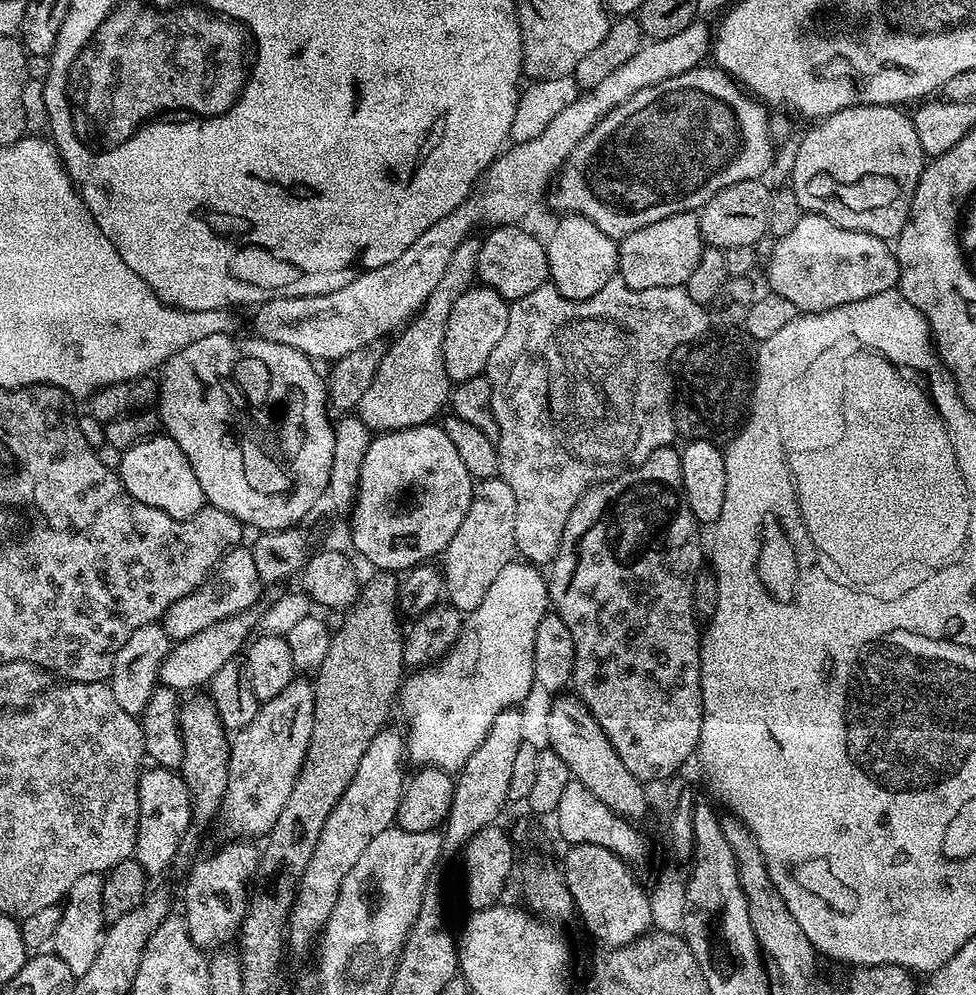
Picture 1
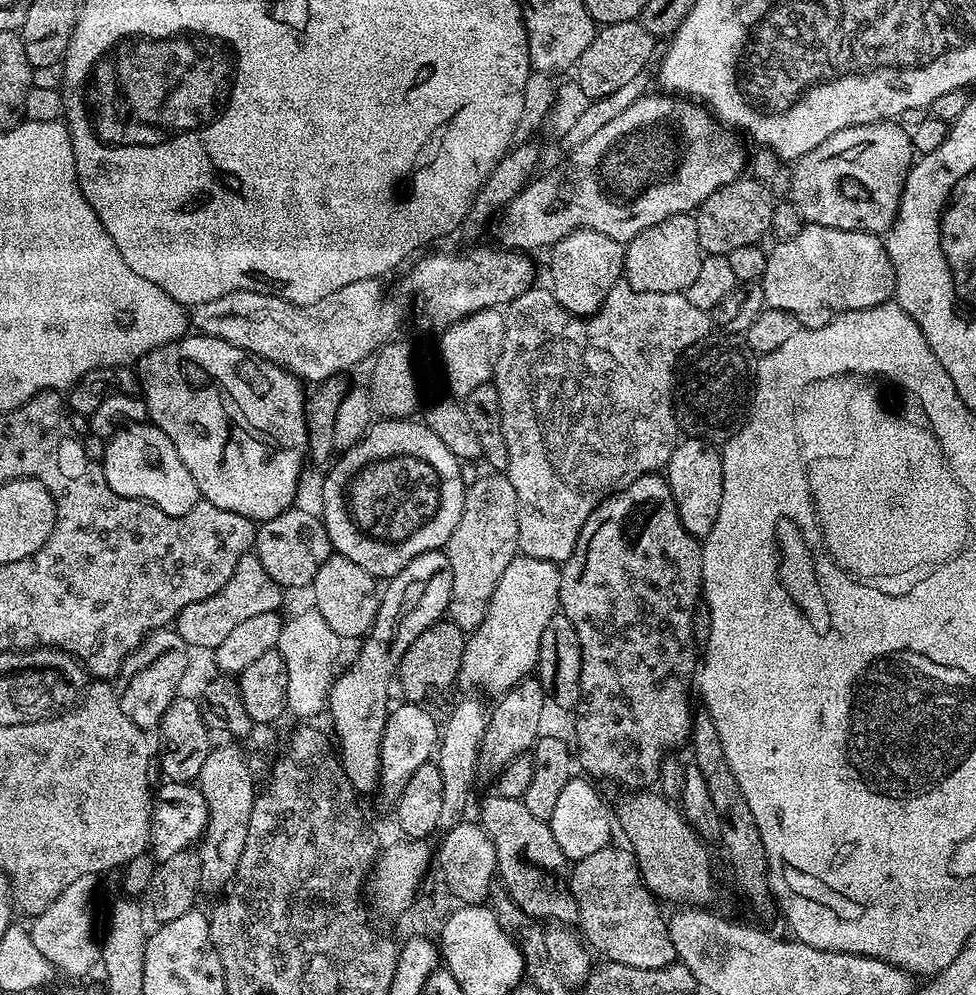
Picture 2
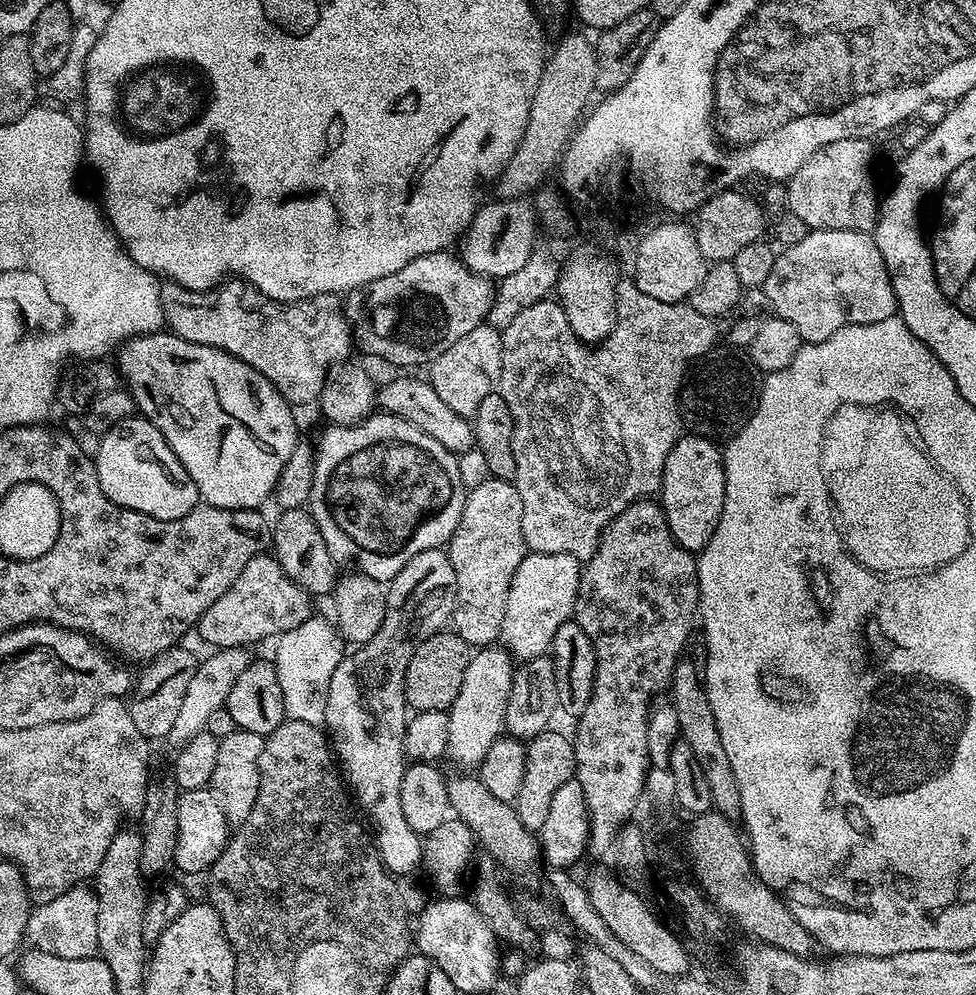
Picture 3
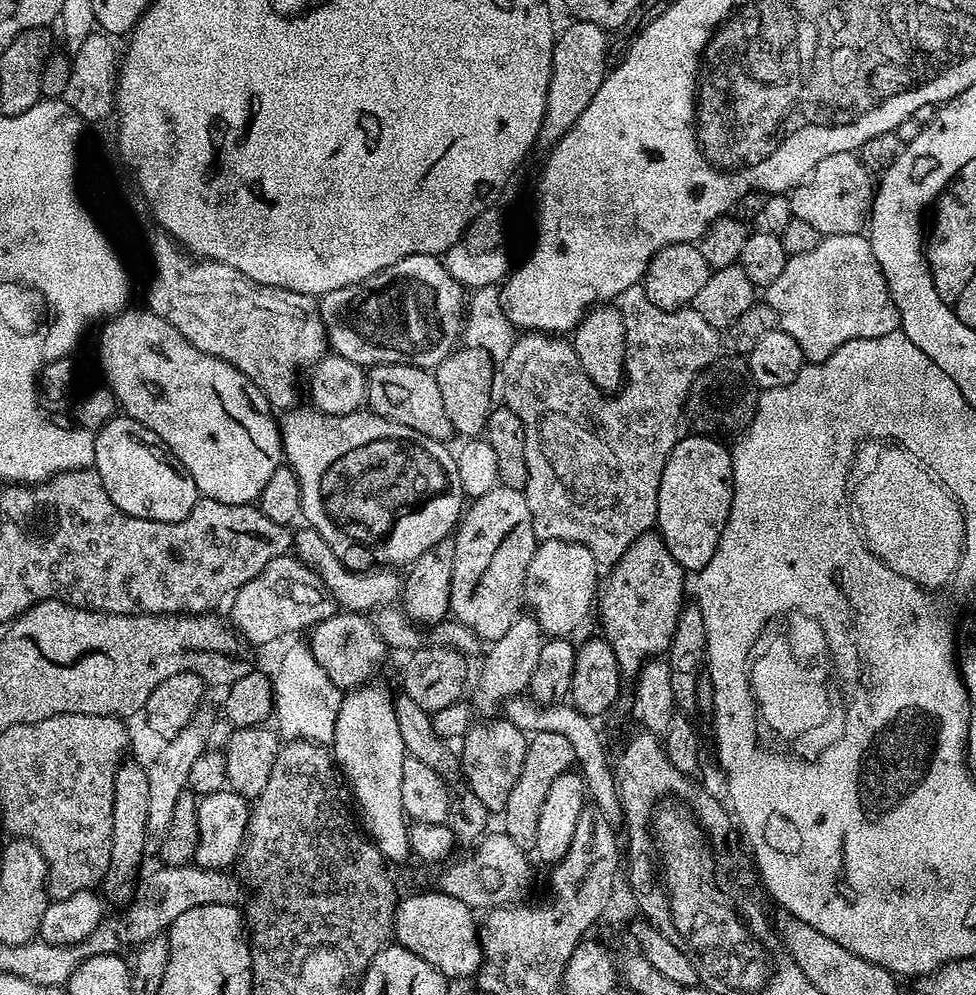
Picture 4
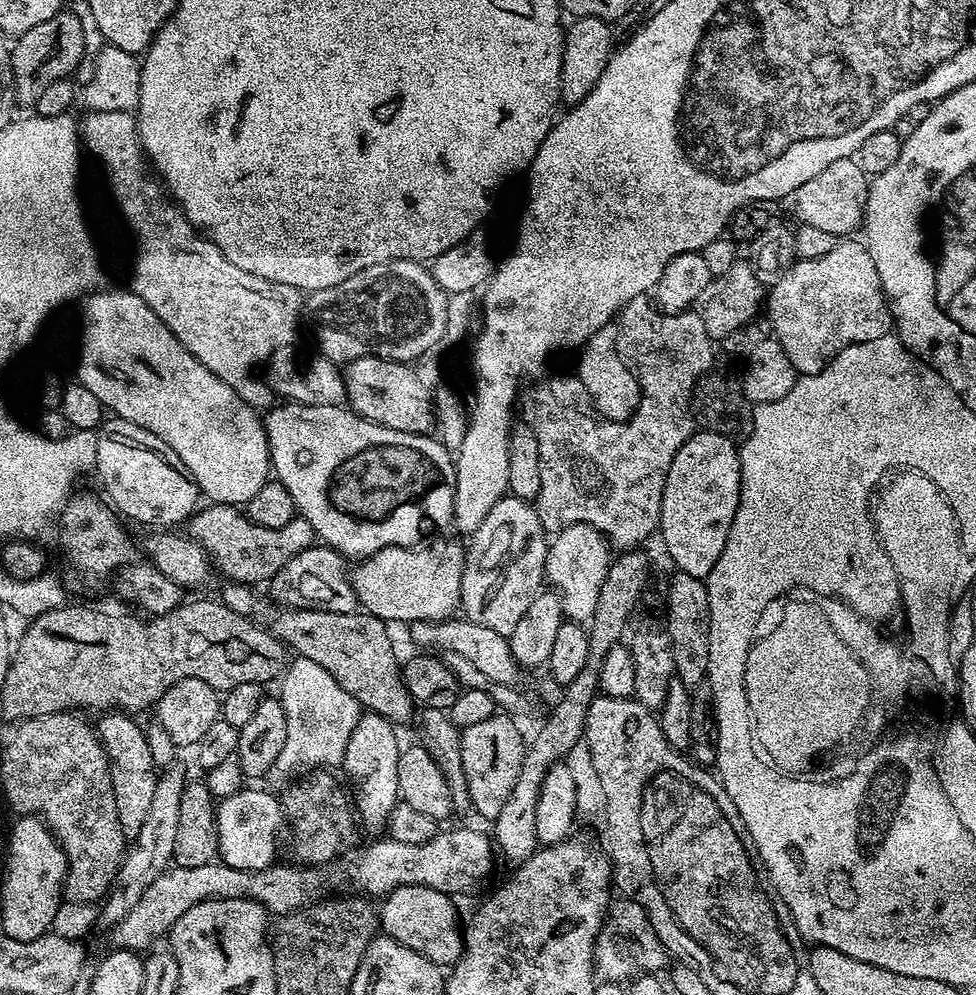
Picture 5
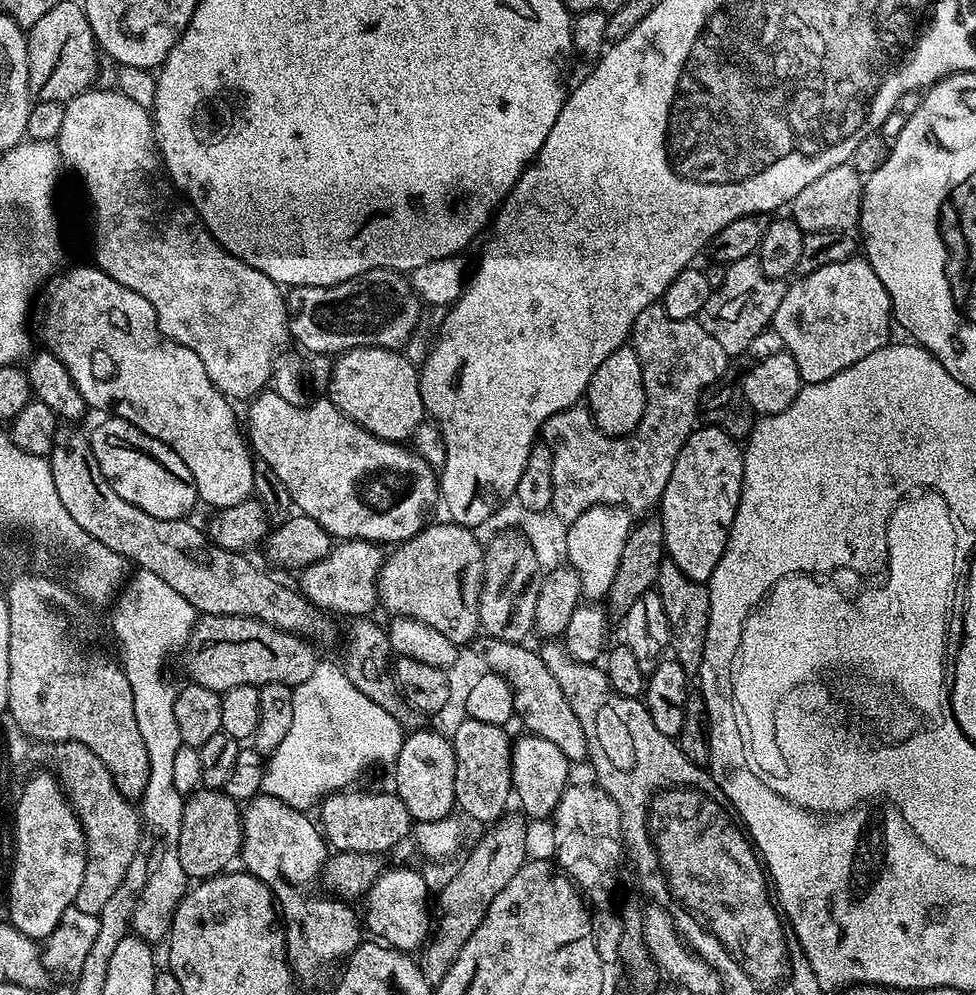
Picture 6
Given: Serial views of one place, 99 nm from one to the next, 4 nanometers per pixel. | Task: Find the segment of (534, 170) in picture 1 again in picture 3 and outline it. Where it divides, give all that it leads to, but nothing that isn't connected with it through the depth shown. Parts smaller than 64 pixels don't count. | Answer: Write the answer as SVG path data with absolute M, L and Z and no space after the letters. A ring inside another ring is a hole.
M228 278L211 292L191 292L182 286L168 282L161 287L160 297L162 298L162 306L164 307L165 325L167 325L175 335L181 336L184 340L189 340L195 344L205 344L211 348L221 348L224 352L229 352L231 356L237 356L242 362L254 366L254 370L258 370L258 374L262 374L269 380L272 385L283 394L284 399L293 406L308 404L311 400L312 403L319 401L320 391L324 385L324 375L326 375L328 369L332 368L335 364L347 361L349 359L348 351L353 351L354 348L354 333L348 321L345 320L343 311L338 307L337 301L335 304L335 299L333 299L332 296L317 296L314 300L297 300L295 304L284 304L280 300L272 300L266 294L262 294L253 284L249 284L239 278Z

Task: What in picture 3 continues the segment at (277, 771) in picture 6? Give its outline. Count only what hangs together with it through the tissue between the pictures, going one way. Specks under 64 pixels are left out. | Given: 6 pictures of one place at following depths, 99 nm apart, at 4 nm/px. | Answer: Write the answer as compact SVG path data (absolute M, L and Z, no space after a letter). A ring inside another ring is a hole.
M314 614L302 622L302 626L286 630L286 634L278 637L275 644L274 663L278 670L278 682L282 686L285 717L307 724L323 725L330 678L334 670L338 670L338 662L346 655L345 641L335 623L331 619L323 620L320 614Z

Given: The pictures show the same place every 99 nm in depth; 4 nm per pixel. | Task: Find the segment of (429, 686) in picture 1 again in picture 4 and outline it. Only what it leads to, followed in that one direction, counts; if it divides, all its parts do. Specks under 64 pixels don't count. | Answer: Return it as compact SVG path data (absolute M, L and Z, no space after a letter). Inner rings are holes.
M541 540L537 543L536 552L533 554L530 560L530 566L528 567L528 573L524 579L524 600L526 601L527 607L528 604L530 607L531 615L535 616L536 620L540 624L540 629L542 629L545 634L552 638L564 638L572 632L584 619L588 616L588 611L593 611L594 601L598 595L598 575L596 576L596 568L598 569L598 561L596 560L594 554L586 546L581 544L575 544L574 542L566 542L565 540Z

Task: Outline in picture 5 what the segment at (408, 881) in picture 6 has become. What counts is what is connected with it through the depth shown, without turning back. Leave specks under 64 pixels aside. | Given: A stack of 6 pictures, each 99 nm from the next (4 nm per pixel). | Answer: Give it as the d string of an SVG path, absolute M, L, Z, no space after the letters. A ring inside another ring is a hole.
M402 885L383 897L384 909L379 909L378 920L390 939L421 952L430 962L452 966L464 955L462 928L456 925L456 908L452 902L453 897L445 892L422 885Z

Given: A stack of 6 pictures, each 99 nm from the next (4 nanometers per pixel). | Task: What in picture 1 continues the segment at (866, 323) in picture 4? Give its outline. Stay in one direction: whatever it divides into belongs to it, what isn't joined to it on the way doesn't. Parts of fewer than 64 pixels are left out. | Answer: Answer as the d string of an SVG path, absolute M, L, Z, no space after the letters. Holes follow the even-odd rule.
M801 215L798 226L790 234L775 241L776 249L768 260L768 284L771 295L786 298L794 302L797 313L825 312L834 310L834 306L846 306L846 302L862 302L862 298L874 298L886 290L896 288L900 282L900 267L896 261L893 245L874 234L862 234L846 230L825 216Z

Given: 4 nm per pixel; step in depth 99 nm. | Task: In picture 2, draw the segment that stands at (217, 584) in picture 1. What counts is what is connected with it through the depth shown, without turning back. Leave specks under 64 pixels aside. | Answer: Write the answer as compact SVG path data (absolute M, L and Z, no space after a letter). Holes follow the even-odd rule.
M249 554L242 557L238 566L234 566L230 582L226 582L226 586L222 586L218 594L210 594L210 598L194 602L177 614L174 630L187 642L189 649L215 650L243 621L257 617L258 614L279 613L280 603L284 600L283 595L285 596L285 593L280 585L274 582L274 578L270 578L270 574L266 574L266 566L262 566L262 562L254 554Z

